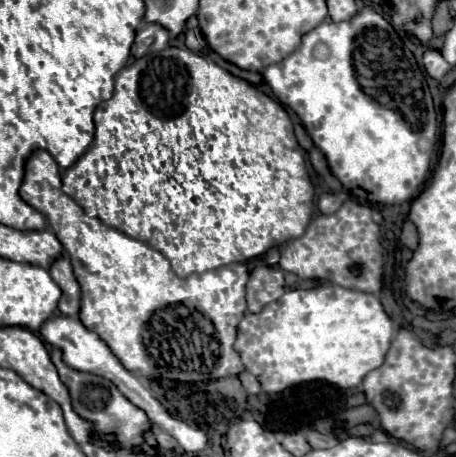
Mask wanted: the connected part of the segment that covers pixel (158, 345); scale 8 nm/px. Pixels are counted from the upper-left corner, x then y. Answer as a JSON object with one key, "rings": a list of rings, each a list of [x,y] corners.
{"rings":[[[33,150],[25,160],[25,176],[19,196],[47,218],[53,234],[69,254],[75,278],[81,286],[81,322],[111,348],[127,370],[133,370],[145,378],[169,378],[183,382],[199,382],[243,372],[239,354],[233,350],[239,318],[247,312],[245,284],[249,272],[243,262],[233,262],[203,274],[179,278],[161,252],[111,226],[105,226],[97,218],[89,218],[77,202],[63,194],[59,166],[47,150]]]}

